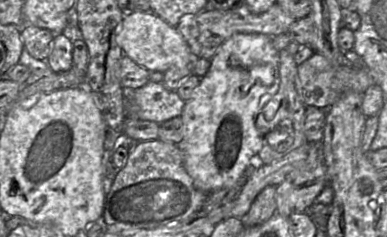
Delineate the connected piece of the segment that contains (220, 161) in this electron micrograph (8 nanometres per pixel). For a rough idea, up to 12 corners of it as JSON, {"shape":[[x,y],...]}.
{"shape":[[234,34],[185,101],[194,186],[240,184],[280,86],[271,36]]}

